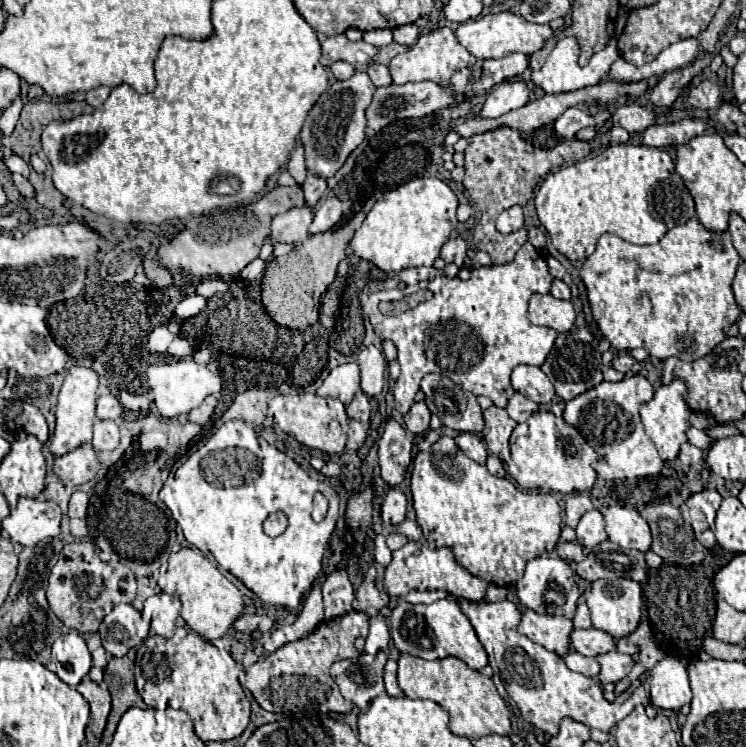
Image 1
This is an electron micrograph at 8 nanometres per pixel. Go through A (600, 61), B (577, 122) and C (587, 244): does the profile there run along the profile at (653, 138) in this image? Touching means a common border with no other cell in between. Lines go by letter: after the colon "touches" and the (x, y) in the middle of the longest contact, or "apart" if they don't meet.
A: apart
B: apart
C: touches (649, 146)

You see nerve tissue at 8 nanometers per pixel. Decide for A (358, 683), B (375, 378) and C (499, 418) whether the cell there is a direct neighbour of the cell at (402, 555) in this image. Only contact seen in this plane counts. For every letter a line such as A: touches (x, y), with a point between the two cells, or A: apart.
A: apart
B: apart
C: apart

